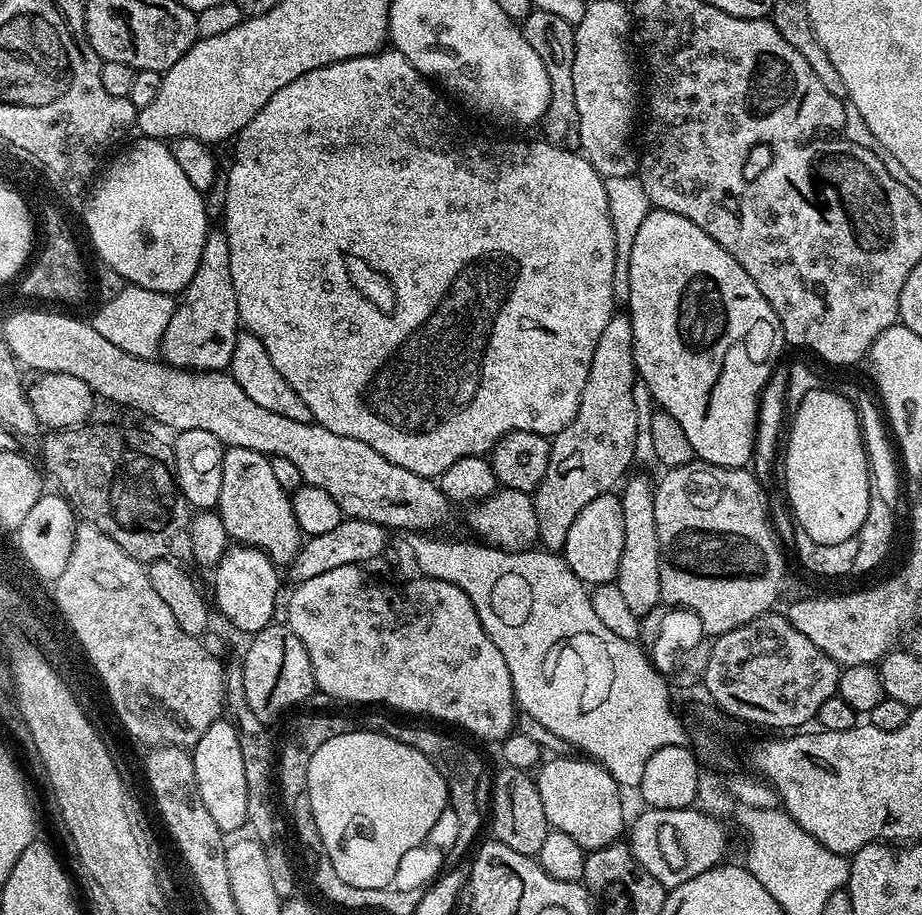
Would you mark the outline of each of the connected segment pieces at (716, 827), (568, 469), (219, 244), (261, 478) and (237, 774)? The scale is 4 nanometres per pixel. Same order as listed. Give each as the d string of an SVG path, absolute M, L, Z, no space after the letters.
M693 806L690 808L679 808L678 810L662 810L661 808L645 807L643 809L644 813L642 813L641 816L638 817L637 820L633 822L633 824L631 821L630 836L632 832L632 840L630 839L630 847L632 849L632 853L634 854L634 858L666 890L671 890L673 888L677 888L678 886L682 886L682 882L690 882L690 878L698 878L698 874L702 874L706 870L715 868L717 864L721 863L721 861L723 861L725 857L727 857L727 856L724 856L728 852L728 832L727 830L724 829L723 826L720 825L719 822L716 821L715 818L711 816L710 813L699 812L698 809L699 807L696 807L696 806Z
M614 314L610 322L606 322L606 330L602 330L602 338L598 338L598 346L594 346L594 358L590 366L590 374L586 378L586 386L582 386L578 414L574 414L571 422L551 437L550 462L546 466L546 474L542 482L534 493L539 543L545 549L563 549L566 534L570 534L570 526L574 518L578 518L578 514L582 514L582 509L590 506L594 498L598 498L603 492L613 491L617 487L615 484L619 485L625 479L624 471L634 464L638 438L638 414L634 410L632 386L637 383L637 380L632 319L626 314Z
M212 230L202 246L198 270L179 297L174 314L170 318L170 326L166 326L160 352L163 359L174 368L190 368L193 372L222 372L228 367L234 354L234 342L241 331L238 302L234 298L234 278L230 278L230 242L224 231Z
M228 448L222 458L222 494L218 494L216 508L222 518L222 526L226 526L229 537L237 544L248 544L251 548L262 550L272 563L287 566L298 554L302 543L302 533L294 518L292 498L289 493L278 486L274 479L274 470L270 470L270 459L262 452L245 448Z
M221 718L208 727L205 732L195 737L196 748L191 749L192 761L194 762L194 778L198 782L198 794L202 794L202 802L210 818L218 825L218 830L225 834L236 832L240 827L247 825L247 788L245 779L245 767L242 764L242 751L239 746L239 734L237 728L228 718Z

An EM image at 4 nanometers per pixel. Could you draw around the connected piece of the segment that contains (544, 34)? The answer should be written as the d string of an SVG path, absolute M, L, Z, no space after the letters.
M533 7L530 15L522 21L522 31L526 42L538 50L538 58L542 58L542 66L546 66L546 78L550 78L550 94L548 105L542 121L543 139L559 148L579 149L580 123L578 122L578 106L574 106L574 34L575 27L558 18Z

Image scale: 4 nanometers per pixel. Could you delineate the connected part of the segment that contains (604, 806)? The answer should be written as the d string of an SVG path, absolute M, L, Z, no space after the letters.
M556 754L548 759L539 765L534 779L538 786L538 798L542 798L542 810L546 810L549 829L570 834L570 838L574 838L574 842L578 842L585 853L617 843L623 837L620 836L623 832L625 835L626 820L624 824L624 800L620 797L622 789L616 779L600 765L599 760L580 754Z

